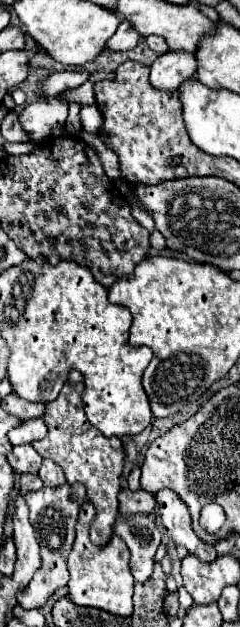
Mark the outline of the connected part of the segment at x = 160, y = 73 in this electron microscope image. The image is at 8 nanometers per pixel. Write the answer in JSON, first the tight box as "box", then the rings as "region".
{"box":[151,51,197,91],"region":[[[167,51],[151,65],[151,85],[163,91],[177,91],[187,77],[195,77],[197,61],[187,51]]]}

